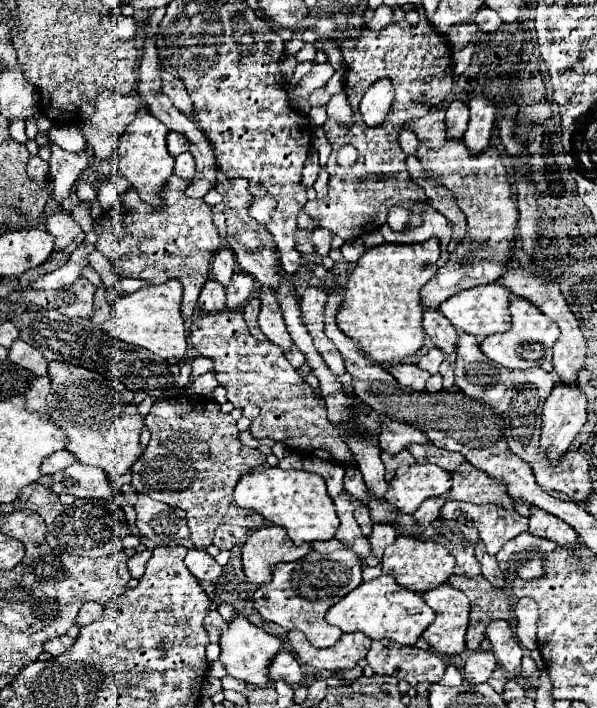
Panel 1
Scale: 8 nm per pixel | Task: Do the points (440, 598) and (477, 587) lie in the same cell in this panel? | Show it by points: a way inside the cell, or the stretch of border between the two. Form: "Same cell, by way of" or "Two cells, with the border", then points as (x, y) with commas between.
Two cells, with the border (448, 583), (454, 588), (463, 590), (470, 599), (471, 610), (466, 640), (467, 648)

